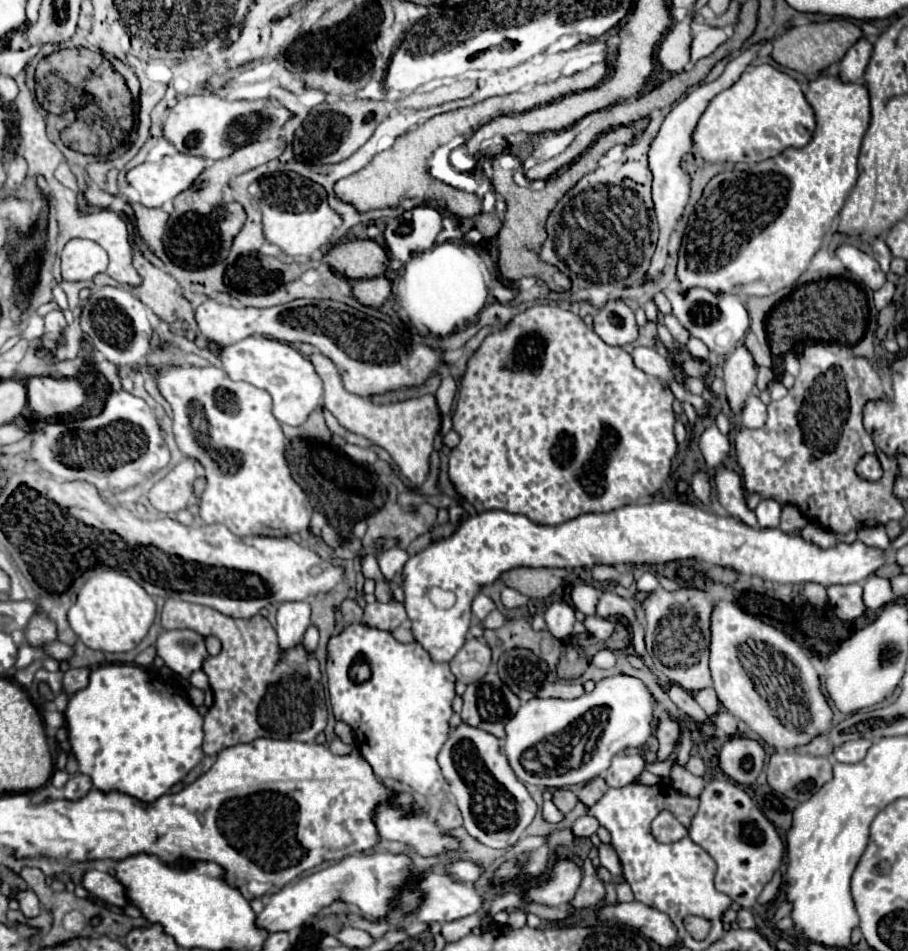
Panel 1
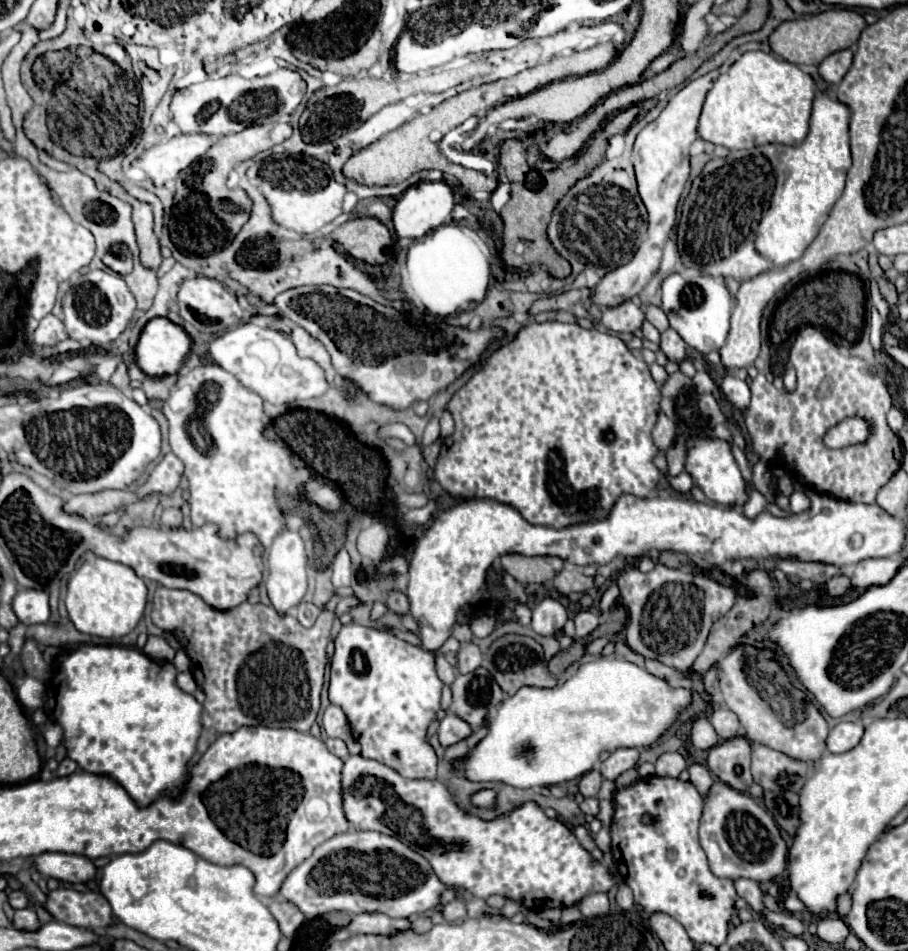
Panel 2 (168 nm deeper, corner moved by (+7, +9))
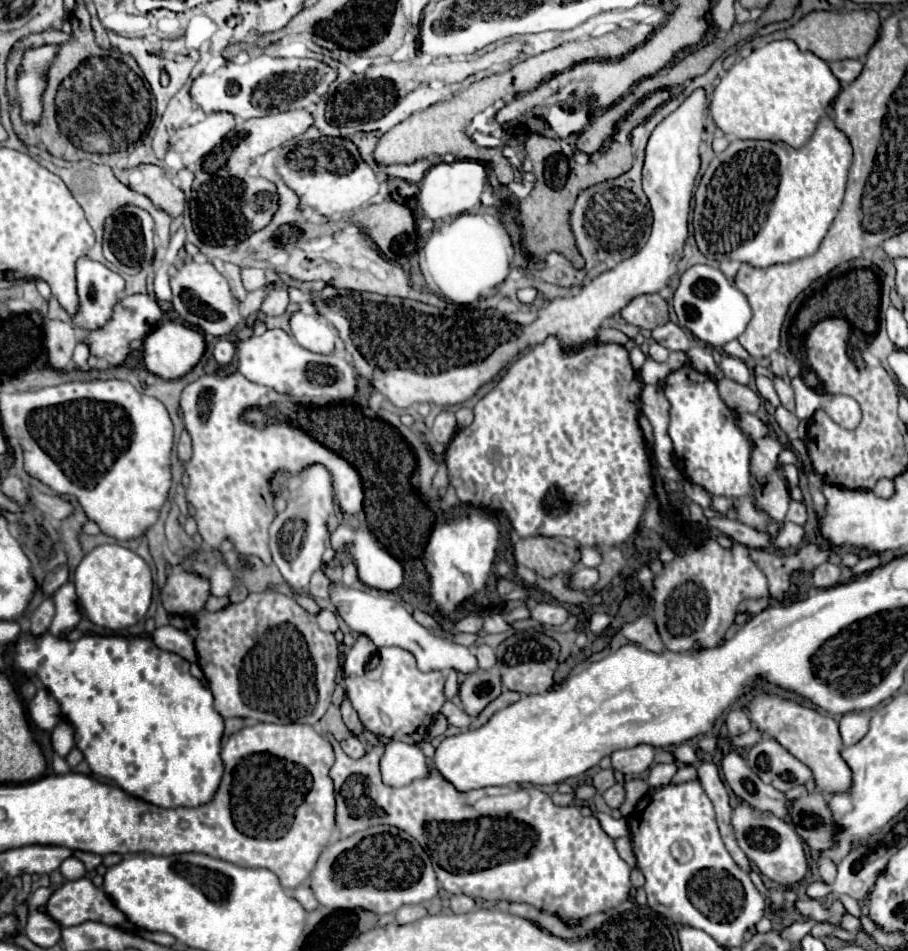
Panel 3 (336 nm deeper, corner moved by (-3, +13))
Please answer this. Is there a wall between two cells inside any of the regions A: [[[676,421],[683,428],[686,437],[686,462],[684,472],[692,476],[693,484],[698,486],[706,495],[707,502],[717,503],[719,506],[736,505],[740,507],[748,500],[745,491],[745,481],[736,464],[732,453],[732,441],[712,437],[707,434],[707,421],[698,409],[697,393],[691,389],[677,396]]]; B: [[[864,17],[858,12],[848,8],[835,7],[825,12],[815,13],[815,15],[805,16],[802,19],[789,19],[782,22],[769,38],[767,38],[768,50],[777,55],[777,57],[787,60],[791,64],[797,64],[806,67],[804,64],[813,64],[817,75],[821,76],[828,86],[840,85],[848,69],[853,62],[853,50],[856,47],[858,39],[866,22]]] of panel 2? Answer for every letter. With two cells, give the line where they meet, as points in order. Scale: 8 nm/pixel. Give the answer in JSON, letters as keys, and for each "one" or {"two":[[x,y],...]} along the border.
{"A":"one","B":{"two":[[852,50],[849,48],[835,51],[827,55],[815,67]]}}

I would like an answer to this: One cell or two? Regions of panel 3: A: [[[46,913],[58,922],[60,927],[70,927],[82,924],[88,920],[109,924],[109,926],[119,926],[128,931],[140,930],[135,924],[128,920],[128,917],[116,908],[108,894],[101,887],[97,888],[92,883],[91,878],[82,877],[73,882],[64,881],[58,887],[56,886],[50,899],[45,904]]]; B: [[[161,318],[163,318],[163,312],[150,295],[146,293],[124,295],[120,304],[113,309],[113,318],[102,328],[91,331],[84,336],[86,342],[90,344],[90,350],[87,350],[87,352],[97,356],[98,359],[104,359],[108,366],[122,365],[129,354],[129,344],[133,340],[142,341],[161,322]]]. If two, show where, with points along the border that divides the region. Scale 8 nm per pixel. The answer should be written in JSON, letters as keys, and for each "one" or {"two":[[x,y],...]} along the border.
{"A":"one","B":"one"}

